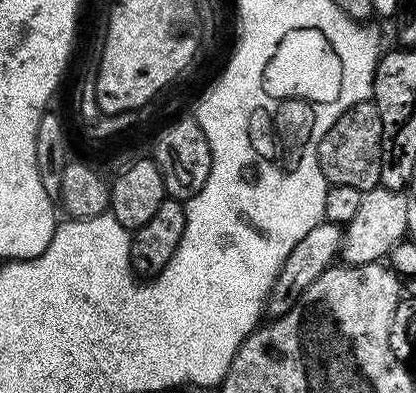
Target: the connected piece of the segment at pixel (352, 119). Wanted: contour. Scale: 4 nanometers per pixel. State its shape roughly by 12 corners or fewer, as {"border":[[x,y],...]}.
{"border":[[374,99],[349,106],[319,143],[328,185],[374,193],[383,178]]}

